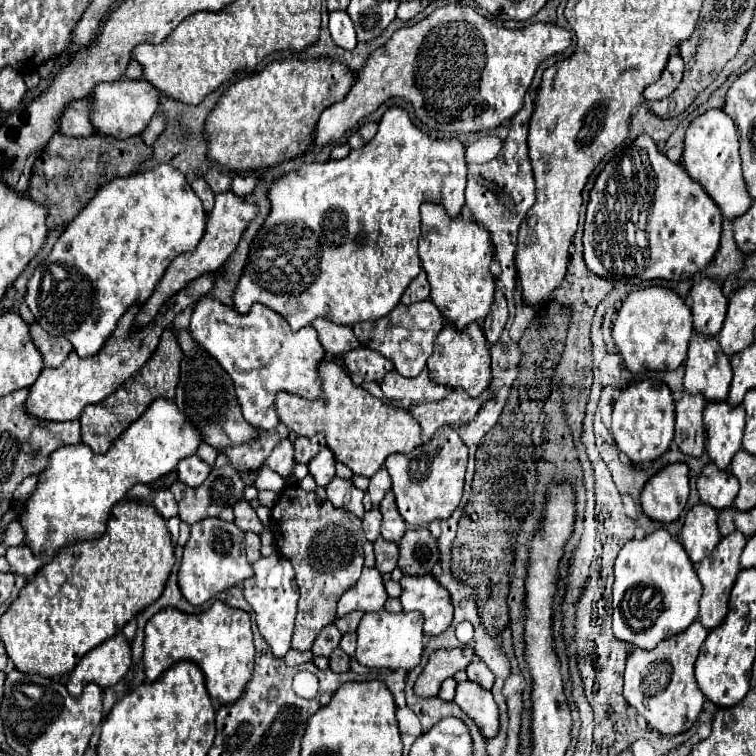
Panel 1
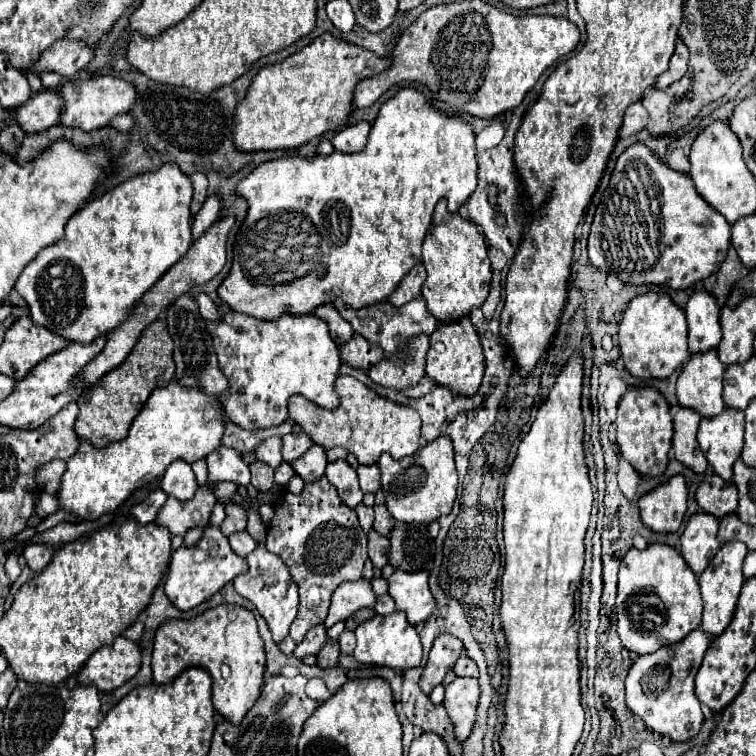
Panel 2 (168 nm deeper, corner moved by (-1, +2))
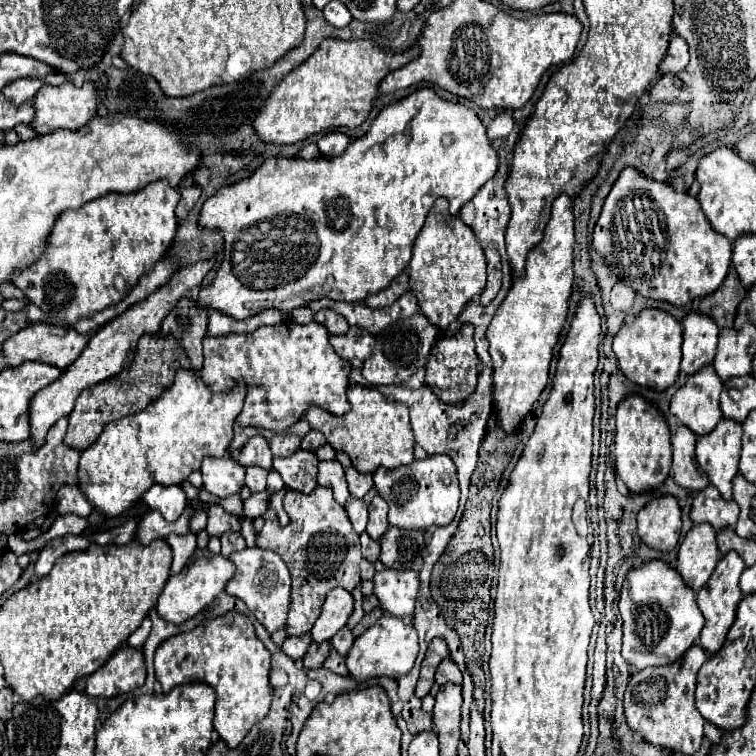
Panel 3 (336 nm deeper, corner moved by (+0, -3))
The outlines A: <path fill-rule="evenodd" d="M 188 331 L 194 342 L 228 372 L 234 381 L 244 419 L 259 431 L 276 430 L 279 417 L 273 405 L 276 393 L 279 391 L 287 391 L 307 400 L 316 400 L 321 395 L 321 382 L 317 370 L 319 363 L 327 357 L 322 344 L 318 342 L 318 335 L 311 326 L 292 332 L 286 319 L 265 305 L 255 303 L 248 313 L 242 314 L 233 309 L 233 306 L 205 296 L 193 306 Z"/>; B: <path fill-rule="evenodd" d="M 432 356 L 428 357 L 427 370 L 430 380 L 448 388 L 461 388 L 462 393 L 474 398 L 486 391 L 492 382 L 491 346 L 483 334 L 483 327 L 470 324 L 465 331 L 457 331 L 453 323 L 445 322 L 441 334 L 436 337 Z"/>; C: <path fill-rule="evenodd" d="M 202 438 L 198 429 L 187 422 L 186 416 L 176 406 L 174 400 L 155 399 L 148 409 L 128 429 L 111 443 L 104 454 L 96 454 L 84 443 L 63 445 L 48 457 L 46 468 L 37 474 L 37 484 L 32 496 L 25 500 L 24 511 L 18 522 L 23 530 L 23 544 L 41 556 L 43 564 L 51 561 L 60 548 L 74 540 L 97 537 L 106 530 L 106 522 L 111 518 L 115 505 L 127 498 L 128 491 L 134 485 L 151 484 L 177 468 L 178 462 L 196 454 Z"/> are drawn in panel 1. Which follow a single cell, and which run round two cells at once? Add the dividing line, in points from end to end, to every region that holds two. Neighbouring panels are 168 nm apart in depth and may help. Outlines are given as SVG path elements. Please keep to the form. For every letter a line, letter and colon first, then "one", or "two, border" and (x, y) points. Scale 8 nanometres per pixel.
A: one
B: one
C: one

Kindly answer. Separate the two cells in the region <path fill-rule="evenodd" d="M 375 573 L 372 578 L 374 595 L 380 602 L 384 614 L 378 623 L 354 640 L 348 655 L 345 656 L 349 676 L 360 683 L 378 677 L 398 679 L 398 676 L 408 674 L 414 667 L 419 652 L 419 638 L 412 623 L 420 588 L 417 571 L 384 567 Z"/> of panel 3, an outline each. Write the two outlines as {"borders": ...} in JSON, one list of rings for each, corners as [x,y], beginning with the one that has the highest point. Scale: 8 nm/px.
{"borders":[[[[384,567],[383,570],[375,573],[372,578],[374,595],[384,613],[412,622],[420,588],[417,571]]],[[[384,613],[378,623],[365,630],[352,643],[345,656],[349,676],[360,683],[378,677],[398,679],[398,676],[408,674],[414,667],[419,652],[418,645],[419,638],[412,622]]]]}

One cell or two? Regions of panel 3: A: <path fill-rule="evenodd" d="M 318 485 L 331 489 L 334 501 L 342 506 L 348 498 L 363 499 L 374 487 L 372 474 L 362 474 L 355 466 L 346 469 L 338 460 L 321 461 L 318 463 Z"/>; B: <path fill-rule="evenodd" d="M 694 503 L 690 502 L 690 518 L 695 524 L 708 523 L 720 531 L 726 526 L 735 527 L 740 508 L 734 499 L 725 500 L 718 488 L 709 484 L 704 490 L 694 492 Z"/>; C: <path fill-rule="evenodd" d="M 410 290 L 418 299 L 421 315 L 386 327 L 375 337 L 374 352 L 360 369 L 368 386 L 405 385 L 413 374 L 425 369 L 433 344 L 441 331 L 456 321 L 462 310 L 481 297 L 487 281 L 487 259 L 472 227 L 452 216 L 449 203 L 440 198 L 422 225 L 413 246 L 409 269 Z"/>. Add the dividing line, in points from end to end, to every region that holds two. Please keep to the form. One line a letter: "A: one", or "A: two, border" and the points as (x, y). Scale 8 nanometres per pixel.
A: two, border (345, 469), (347, 488), (351, 496)
B: one
C: two, border (422, 315), (425, 315), (440, 331)

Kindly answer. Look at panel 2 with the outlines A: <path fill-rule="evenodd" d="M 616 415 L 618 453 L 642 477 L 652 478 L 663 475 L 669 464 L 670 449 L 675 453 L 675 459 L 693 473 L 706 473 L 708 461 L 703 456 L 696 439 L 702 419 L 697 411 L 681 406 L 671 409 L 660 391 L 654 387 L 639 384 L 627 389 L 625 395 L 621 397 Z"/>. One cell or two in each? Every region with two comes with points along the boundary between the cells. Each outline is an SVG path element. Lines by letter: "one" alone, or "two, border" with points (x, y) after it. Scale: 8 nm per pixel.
A: two, border (672, 409), (673, 429), (672, 448)

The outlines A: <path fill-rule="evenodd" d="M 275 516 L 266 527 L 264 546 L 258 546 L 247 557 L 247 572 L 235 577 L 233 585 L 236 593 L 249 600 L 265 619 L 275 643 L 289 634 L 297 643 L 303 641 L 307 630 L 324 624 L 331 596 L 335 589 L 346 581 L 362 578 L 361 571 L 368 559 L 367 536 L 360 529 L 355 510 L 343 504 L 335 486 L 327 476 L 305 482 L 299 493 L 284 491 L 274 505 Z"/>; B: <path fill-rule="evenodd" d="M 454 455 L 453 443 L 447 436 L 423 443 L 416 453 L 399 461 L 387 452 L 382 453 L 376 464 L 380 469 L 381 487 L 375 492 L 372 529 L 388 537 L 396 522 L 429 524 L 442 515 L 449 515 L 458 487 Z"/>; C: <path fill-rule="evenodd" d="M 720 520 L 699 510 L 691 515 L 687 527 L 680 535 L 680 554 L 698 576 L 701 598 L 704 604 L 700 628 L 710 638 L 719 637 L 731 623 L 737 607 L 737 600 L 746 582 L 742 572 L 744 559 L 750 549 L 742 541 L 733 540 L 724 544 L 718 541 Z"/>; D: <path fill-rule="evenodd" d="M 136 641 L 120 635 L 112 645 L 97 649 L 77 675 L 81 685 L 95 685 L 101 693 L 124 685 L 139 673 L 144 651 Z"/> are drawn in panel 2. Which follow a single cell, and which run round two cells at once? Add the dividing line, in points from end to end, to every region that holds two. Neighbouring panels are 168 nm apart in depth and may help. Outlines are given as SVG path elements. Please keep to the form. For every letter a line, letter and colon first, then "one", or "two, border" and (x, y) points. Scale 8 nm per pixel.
A: two, border (264, 545), (287, 567), (297, 588), (299, 602), (296, 614), (289, 625), (289, 633)
B: two, border (381, 488), (386, 508), (396, 521)
C: two, border (722, 544), (711, 560), (698, 576)
D: one

